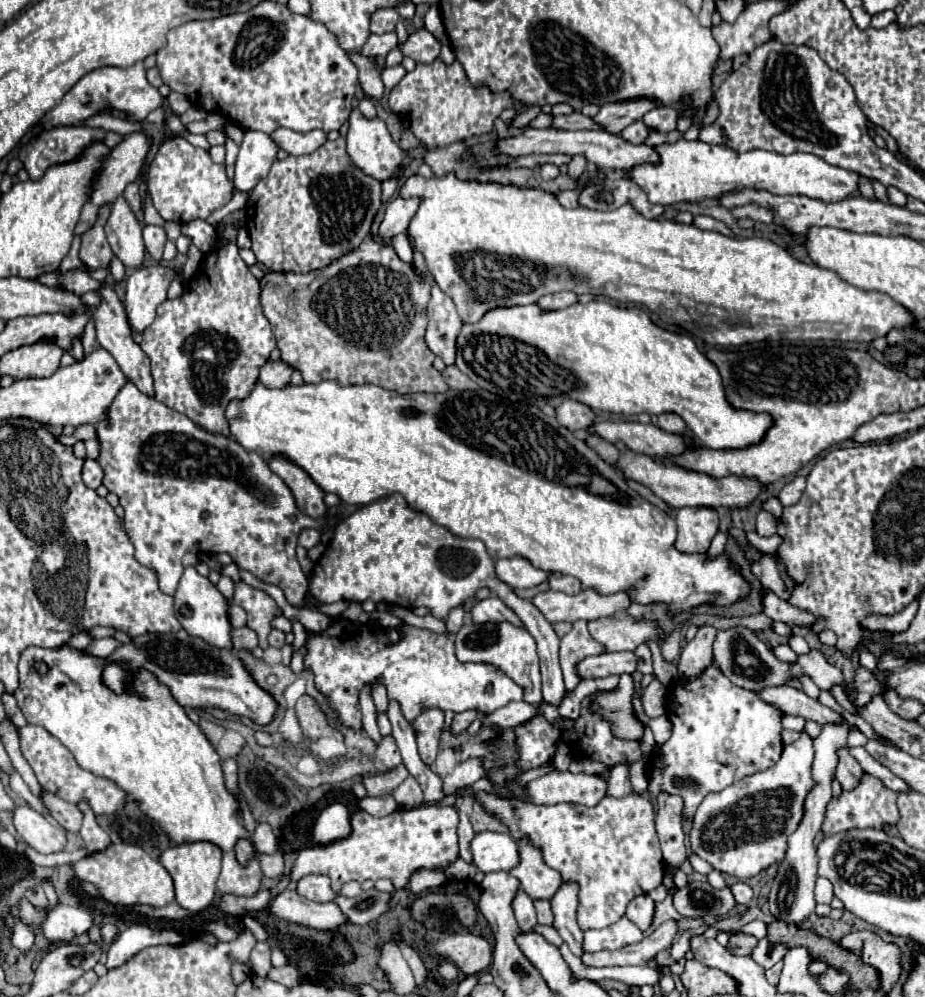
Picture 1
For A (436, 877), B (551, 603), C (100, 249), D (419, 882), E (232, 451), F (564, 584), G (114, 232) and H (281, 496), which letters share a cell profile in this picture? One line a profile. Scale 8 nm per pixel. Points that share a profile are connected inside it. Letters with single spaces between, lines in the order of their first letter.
A D
B
C
E H
F
G

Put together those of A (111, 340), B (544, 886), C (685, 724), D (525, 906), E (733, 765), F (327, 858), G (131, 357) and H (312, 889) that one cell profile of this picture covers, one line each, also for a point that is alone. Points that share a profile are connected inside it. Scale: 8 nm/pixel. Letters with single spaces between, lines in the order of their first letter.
A G
B
C E
D
F
H

